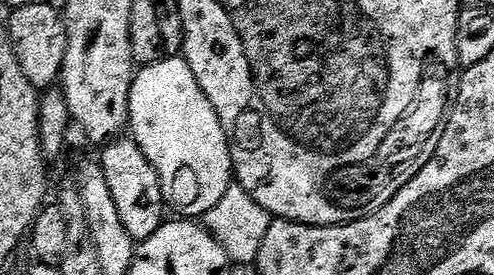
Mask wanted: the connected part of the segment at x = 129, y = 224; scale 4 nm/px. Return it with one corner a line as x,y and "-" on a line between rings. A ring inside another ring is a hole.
118,137
107,142
101,149
100,162
108,189
112,189
112,201
116,201
116,213
120,213
120,222
135,241
152,237
163,225
164,204
162,186
154,166
144,157
138,144
130,137

